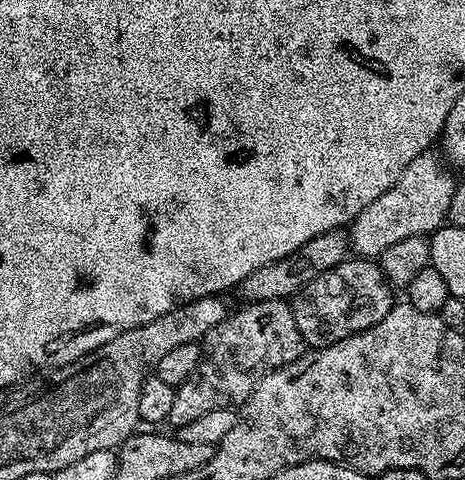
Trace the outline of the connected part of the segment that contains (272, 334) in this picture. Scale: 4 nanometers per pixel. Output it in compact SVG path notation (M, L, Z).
M289 300L258 301L244 305L241 311L233 310L222 325L214 325L214 329L204 335L194 373L176 388L174 409L170 409L168 423L179 429L216 409L239 408L254 393L264 375L294 361L305 350L302 333L298 333L298 325L294 325Z

